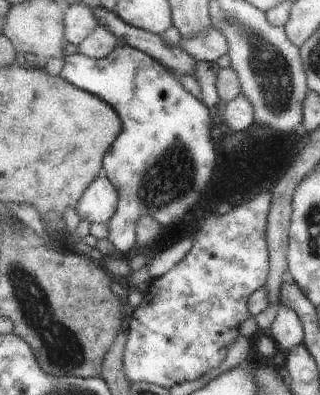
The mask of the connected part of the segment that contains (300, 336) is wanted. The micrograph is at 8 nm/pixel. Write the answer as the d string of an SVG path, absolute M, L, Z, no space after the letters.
M281 300L277 303L277 310L269 332L281 354L298 344L304 344L304 328L297 313Z

